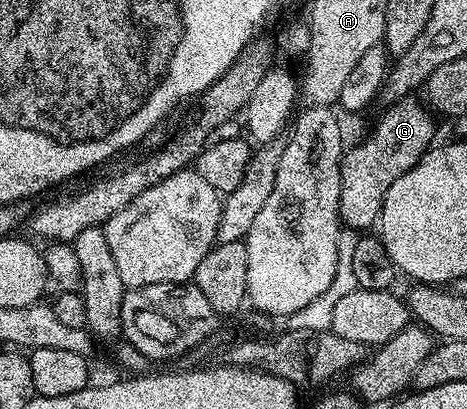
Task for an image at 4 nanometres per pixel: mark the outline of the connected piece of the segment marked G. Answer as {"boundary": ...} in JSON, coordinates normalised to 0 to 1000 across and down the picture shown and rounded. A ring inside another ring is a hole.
{"boundary":[[[865,244],[827,262],[812,301],[794,318],[779,347],[745,364],[728,396],[730,489],[726,491],[726,538],[737,555],[767,567],[786,562],[812,540],[820,506],[820,482],[848,440],[859,440],[876,411],[899,396],[906,379],[925,364],[931,337],[931,298],[925,271],[910,264],[904,247]],[[925,345],[925,347],[923,347]]]}

